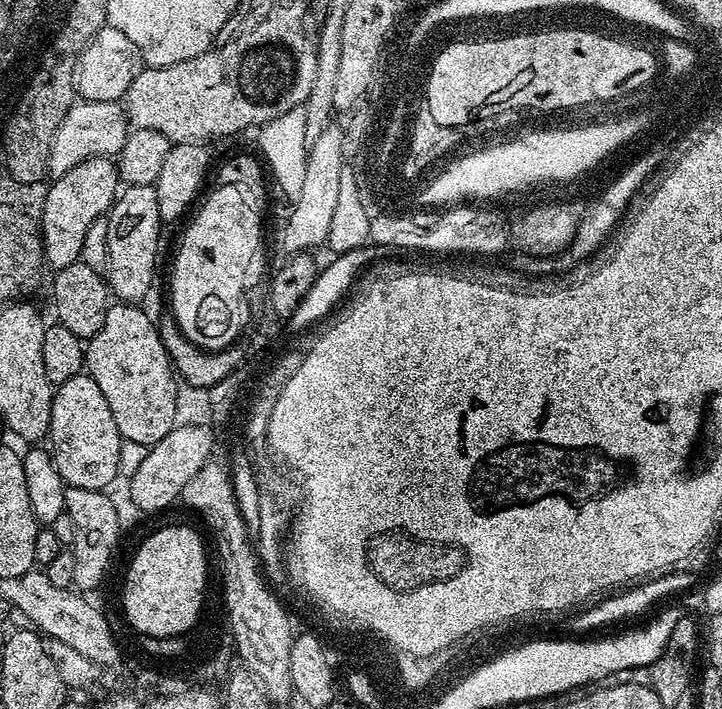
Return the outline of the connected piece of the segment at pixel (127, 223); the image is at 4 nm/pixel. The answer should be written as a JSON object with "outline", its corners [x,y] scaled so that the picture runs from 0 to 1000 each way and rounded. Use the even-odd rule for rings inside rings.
{"outline":[[[209,260],[176,261],[150,295],[147,317],[143,388],[150,398],[150,410],[162,425],[194,426],[211,406],[211,394],[216,389],[216,354],[222,350],[224,312],[215,264]]]}

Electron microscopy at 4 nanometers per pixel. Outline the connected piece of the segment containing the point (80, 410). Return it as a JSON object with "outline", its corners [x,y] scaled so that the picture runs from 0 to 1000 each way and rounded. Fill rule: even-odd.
{"outline":[[[120,528],[104,530],[97,533],[97,539],[76,549],[66,615],[69,622],[72,621],[72,626],[69,625],[72,649],[78,653],[80,669],[93,687],[136,694],[148,690],[151,687],[148,683],[166,671],[166,608],[163,601],[158,601],[158,584],[152,584],[152,573],[147,568],[141,550],[136,550],[136,539],[130,539],[126,530]]]}

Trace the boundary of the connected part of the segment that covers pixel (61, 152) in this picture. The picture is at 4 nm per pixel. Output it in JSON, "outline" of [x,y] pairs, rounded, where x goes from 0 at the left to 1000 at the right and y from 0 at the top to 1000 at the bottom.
{"outline":[[[111,141],[101,145],[91,166],[86,166],[86,178],[75,183],[75,200],[69,200],[65,247],[72,251],[84,248],[91,245],[91,240],[102,240],[102,234],[132,220],[165,221],[179,185],[176,162],[159,141],[152,144]]]}

